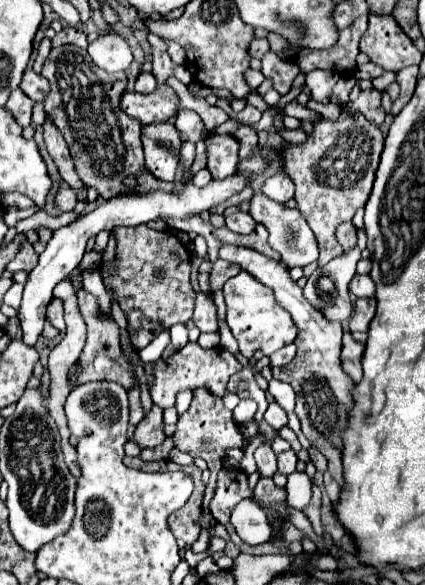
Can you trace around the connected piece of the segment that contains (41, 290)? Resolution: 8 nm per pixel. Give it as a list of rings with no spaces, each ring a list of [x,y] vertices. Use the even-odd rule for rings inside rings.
[[[260,146],[254,150],[252,158],[240,160],[238,170],[240,172],[236,172],[230,178],[212,180],[206,188],[198,188],[194,184],[182,186],[172,196],[168,196],[164,192],[152,192],[152,194],[146,192],[144,196],[120,196],[120,200],[104,200],[100,206],[96,206],[86,216],[80,216],[76,222],[54,230],[50,242],[46,244],[46,250],[40,254],[38,264],[28,274],[26,288],[24,288],[24,294],[22,294],[22,304],[20,304],[20,310],[18,310],[18,318],[20,318],[20,326],[22,326],[24,344],[34,346],[38,342],[38,338],[42,334],[44,318],[46,318],[46,306],[52,300],[52,290],[60,280],[64,280],[80,264],[88,238],[96,236],[96,232],[100,232],[100,230],[110,232],[116,226],[138,226],[138,224],[146,224],[150,220],[156,220],[160,216],[172,216],[172,218],[182,218],[184,220],[184,216],[192,216],[192,212],[198,214],[202,210],[210,210],[214,204],[220,204],[220,202],[228,200],[232,194],[240,192],[246,186],[246,182],[252,180],[256,174],[264,174],[266,160],[260,156]]]

